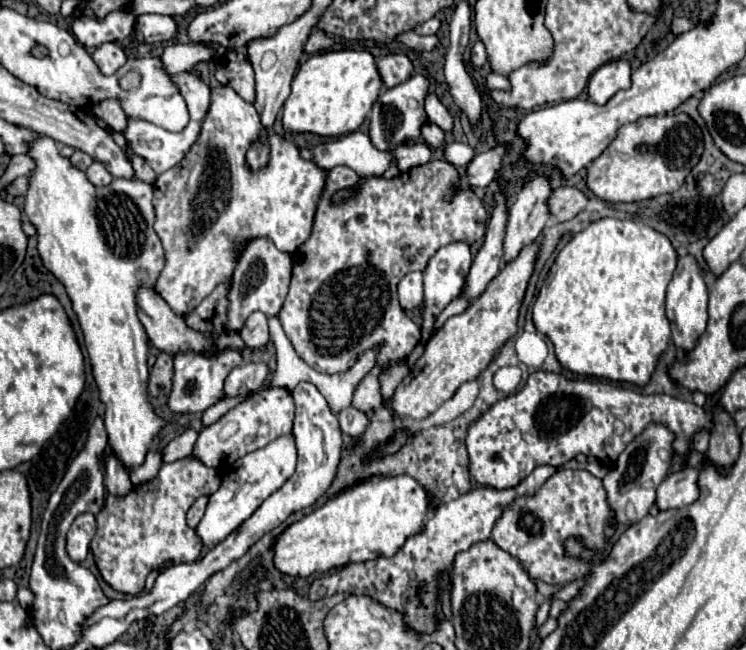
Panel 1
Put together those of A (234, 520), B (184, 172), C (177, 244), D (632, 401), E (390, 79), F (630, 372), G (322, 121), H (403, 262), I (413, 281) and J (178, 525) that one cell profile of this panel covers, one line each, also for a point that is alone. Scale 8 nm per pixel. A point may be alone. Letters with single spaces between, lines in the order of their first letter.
A
B C
D
E
F
G
H
I
J

